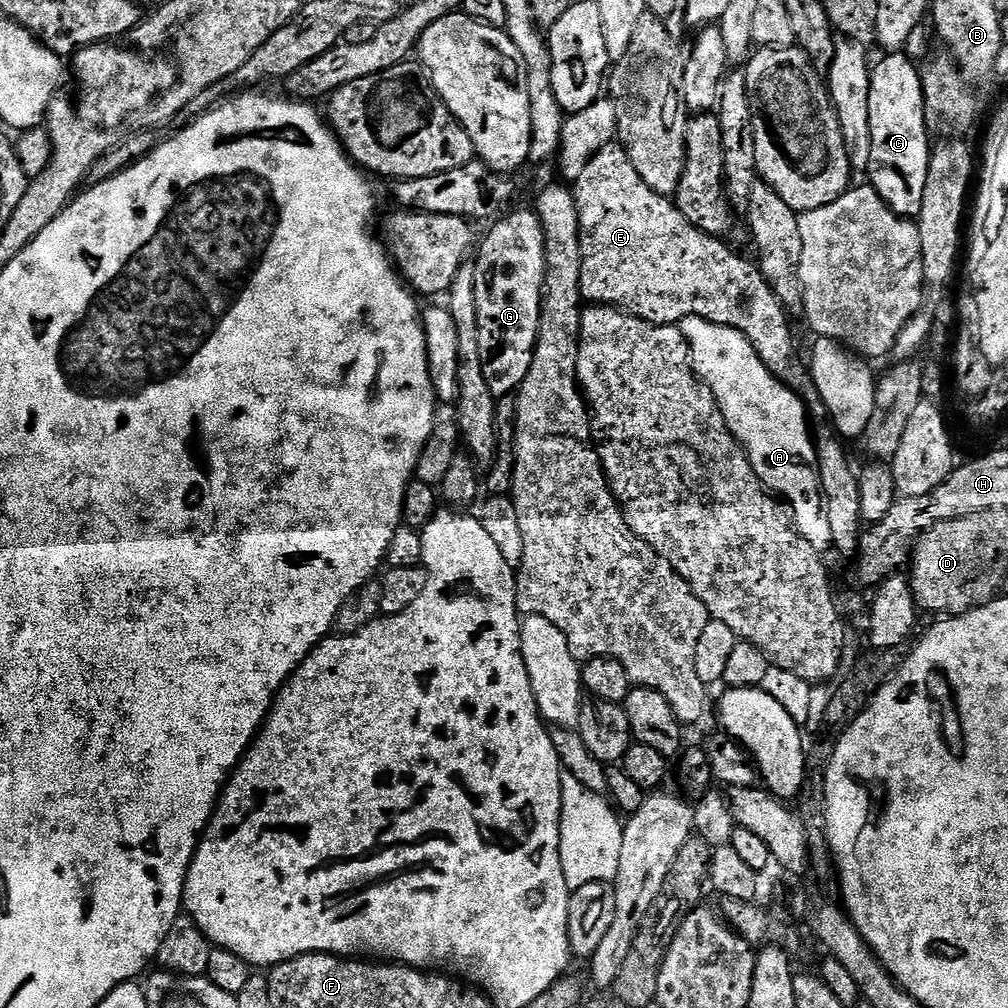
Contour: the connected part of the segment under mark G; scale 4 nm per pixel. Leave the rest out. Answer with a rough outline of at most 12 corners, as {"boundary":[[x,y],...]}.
{"boundary":[[535,211],[501,215],[474,256],[490,394],[530,374],[546,278]]}

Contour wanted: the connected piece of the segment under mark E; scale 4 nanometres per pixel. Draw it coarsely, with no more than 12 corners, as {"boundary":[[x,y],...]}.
{"boundary":[[619,143],[574,182],[582,294],[744,333],[829,419],[789,309]]}

